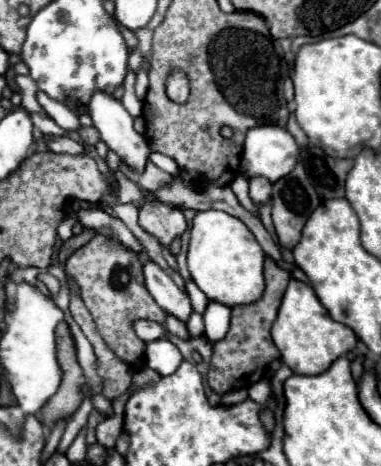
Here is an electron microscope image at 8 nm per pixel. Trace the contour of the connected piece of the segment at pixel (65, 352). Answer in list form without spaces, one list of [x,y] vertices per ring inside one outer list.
[[[61,320],[57,326],[57,348],[59,348],[59,362],[63,368],[63,382],[55,392],[55,396],[51,396],[51,400],[43,406],[45,422],[71,416],[79,408],[85,390],[85,376],[77,362],[75,340],[65,320]]]

